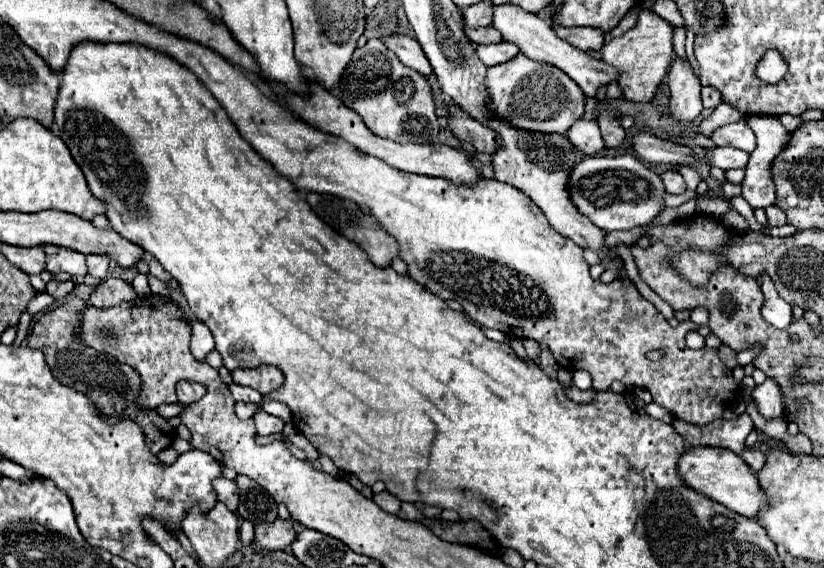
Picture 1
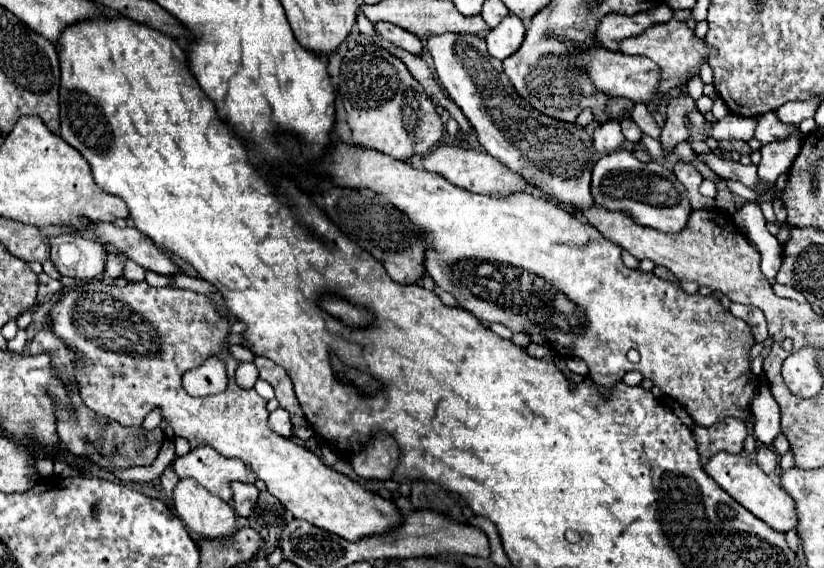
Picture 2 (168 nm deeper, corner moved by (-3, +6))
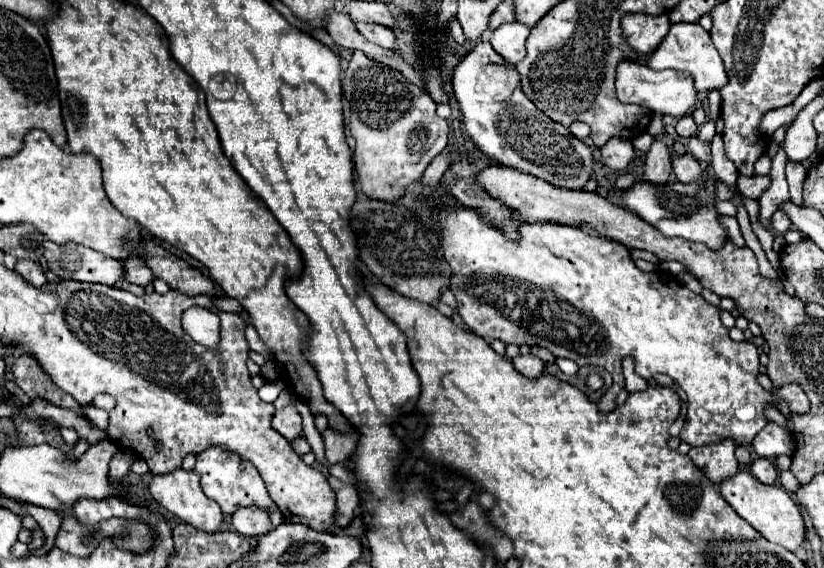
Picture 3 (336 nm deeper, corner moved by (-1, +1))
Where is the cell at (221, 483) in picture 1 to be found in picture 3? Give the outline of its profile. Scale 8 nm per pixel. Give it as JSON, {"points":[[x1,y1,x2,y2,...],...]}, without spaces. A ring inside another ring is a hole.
{"points":[[242,507,242,509,238,509,232,515,232,525,238,533,242,533,246,537,264,535,266,531,272,529,268,513,260,507]]}

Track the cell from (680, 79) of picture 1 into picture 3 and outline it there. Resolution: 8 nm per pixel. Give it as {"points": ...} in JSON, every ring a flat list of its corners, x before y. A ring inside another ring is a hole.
{"points":[[654,141,648,155,646,155,646,165,644,165,644,179,652,183,664,183,672,171,670,165,670,147,664,141]]}

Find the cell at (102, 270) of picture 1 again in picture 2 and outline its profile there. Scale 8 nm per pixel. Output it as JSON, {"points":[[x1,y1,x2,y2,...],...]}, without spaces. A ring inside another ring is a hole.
{"points":[[108,252,108,256,106,256,106,276,110,276,110,278,120,278,122,276,122,272,124,272,124,262,120,260,120,256,116,254,116,252]]}

